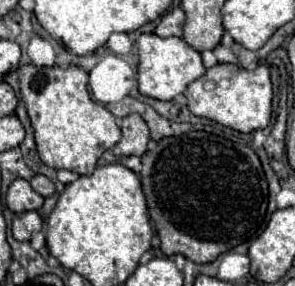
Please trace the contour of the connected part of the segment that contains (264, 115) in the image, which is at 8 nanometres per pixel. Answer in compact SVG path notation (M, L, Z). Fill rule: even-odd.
M216 64L186 88L186 98L188 110L194 116L210 118L222 126L248 134L252 130L266 128L270 122L272 116L270 70L268 66L256 66L254 70L246 70L238 64Z

